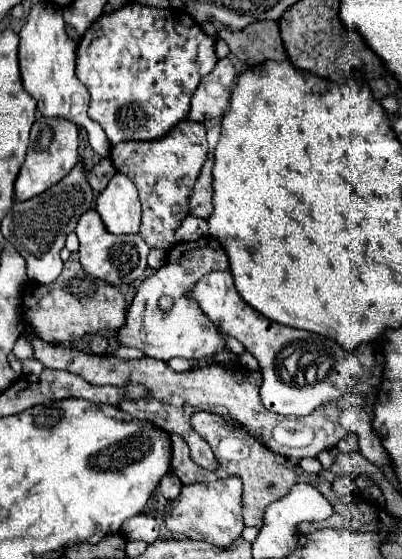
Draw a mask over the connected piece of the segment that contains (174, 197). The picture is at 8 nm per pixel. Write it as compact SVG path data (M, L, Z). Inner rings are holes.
M190 119L180 121L174 131L164 135L164 139L148 143L118 143L110 147L110 159L114 167L128 175L138 189L142 203L140 237L144 237L152 249L168 251L172 245L176 245L174 231L188 215L188 197L206 161L206 153L206 129L202 123Z

